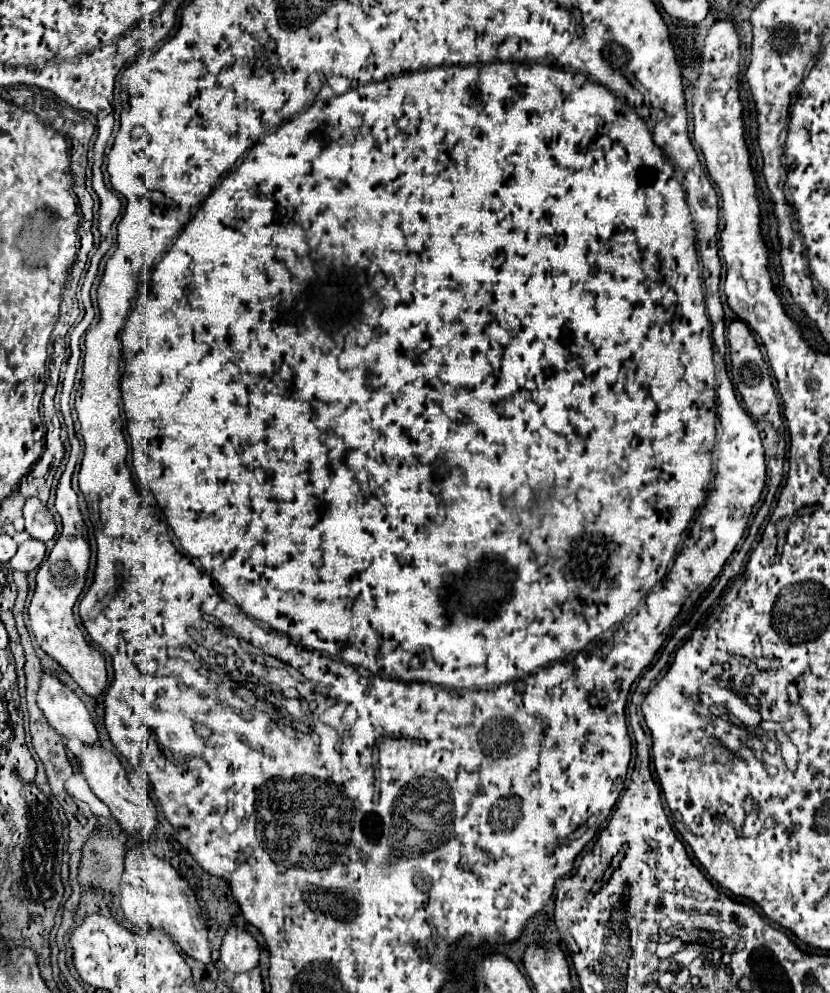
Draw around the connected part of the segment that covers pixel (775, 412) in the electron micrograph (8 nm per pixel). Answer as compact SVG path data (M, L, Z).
M732 321L730 327L728 327L728 343L730 343L730 359L732 359L732 383L740 391L742 401L744 401L750 417L758 417L760 429L766 433L764 435L764 449L766 449L766 467L768 467L768 481L770 481L770 489L768 489L764 503L748 528L749 534L736 553L738 557L734 559L734 561L743 561L752 550L760 525L770 514L776 491L780 487L780 483L782 483L786 441L784 441L784 421L782 421L782 415L780 415L780 403L778 403L778 397L776 397L774 387L772 387L770 363L764 359L764 355L762 355L758 343L756 343L752 331L742 321Z

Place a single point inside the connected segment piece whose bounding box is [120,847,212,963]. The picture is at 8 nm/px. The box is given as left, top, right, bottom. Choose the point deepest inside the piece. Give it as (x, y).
(154, 896)

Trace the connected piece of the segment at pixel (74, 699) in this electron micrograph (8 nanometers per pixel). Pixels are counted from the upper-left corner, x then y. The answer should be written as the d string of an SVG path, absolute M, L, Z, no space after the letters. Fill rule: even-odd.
M48 673L42 675L36 701L44 711L50 727L56 729L62 737L78 739L84 745L98 743L98 731L90 719L86 705L72 689L62 685L58 677L52 677Z

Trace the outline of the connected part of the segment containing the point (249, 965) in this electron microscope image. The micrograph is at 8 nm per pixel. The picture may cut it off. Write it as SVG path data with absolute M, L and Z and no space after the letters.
M230 927L226 931L220 947L220 959L230 973L238 975L258 967L258 955L258 943L248 931L238 927Z

